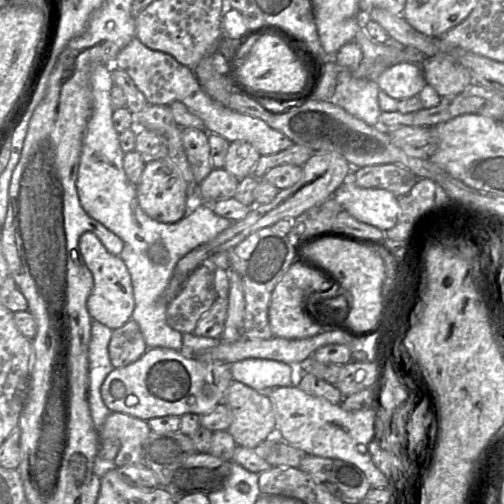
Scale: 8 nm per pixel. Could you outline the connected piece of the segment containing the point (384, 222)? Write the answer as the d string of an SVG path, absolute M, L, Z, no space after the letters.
M347 180L333 197L354 218L382 231L388 231L398 222L398 198L388 190L361 188Z

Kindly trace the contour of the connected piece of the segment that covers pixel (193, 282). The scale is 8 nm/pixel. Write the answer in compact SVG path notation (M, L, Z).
M203 263L189 274L184 288L168 305L168 325L182 334L193 333L198 321L211 308L215 300L216 295L212 284L212 267L208 263Z

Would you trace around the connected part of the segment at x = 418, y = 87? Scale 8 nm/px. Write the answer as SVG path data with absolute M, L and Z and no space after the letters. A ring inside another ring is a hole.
M400 62L386 69L376 80L379 89L402 100L418 96L427 84L418 63Z

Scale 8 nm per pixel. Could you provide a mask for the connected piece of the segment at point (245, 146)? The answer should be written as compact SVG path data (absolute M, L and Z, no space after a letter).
M233 141L229 144L223 168L241 180L253 175L254 167L260 157L257 149L250 143Z

